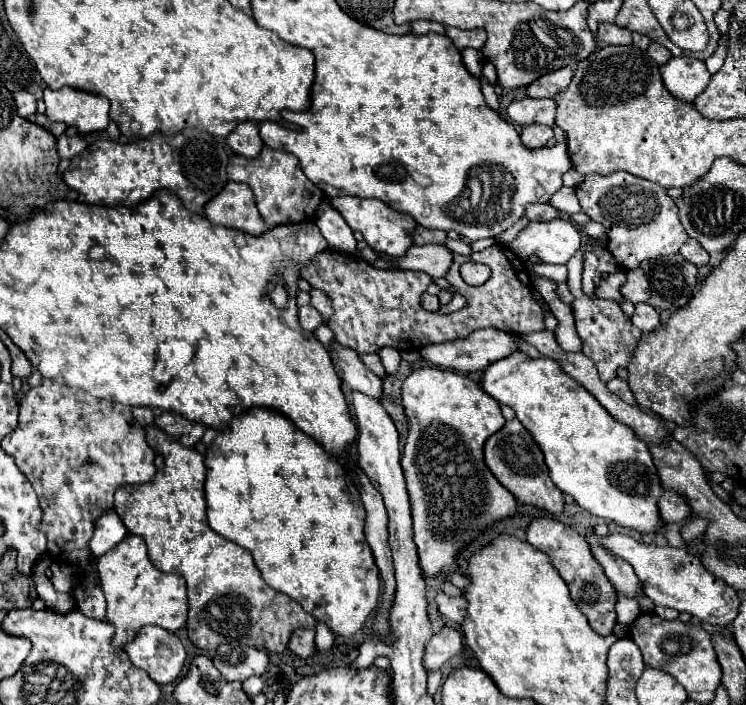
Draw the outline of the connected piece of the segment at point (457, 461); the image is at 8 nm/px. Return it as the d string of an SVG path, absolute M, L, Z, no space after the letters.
M442 368L414 370L402 384L402 406L408 420L402 470L412 506L414 544L418 548L424 578L436 578L456 566L456 558L470 544L472 534L482 534L486 526L506 520L518 512L518 500L496 480L496 476L484 464L484 444L504 426L506 420L500 412L500 404L488 396L478 382Z

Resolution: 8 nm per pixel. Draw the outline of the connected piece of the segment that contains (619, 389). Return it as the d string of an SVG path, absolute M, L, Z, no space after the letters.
M614 378L612 382L608 382L608 388L610 388L610 390L612 390L612 392L622 400L622 402L636 406L636 398L634 398L634 394L632 394L632 390L630 390L630 386L628 386L626 380Z

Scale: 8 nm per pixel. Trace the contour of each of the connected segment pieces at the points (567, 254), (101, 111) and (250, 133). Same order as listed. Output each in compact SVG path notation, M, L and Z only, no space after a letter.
M530 222L508 248L522 260L538 256L546 264L566 264L580 248L580 240L580 232L570 222Z
M74 88L44 90L46 116L52 122L64 122L68 126L76 126L80 134L90 134L98 130L106 130L110 118L110 102L102 96L88 94Z
M244 122L244 126L238 126L228 136L228 144L236 154L240 154L244 158L256 158L256 156L260 156L262 148L264 148L264 142L258 132L258 124L254 124L254 122Z

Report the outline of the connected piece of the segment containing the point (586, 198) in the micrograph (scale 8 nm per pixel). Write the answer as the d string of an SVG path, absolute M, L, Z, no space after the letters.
M612 172L608 176L586 174L586 180L576 188L576 194L582 212L606 228L608 250L624 270L634 270L644 260L676 254L688 240L674 200L664 188L640 176L626 172Z

